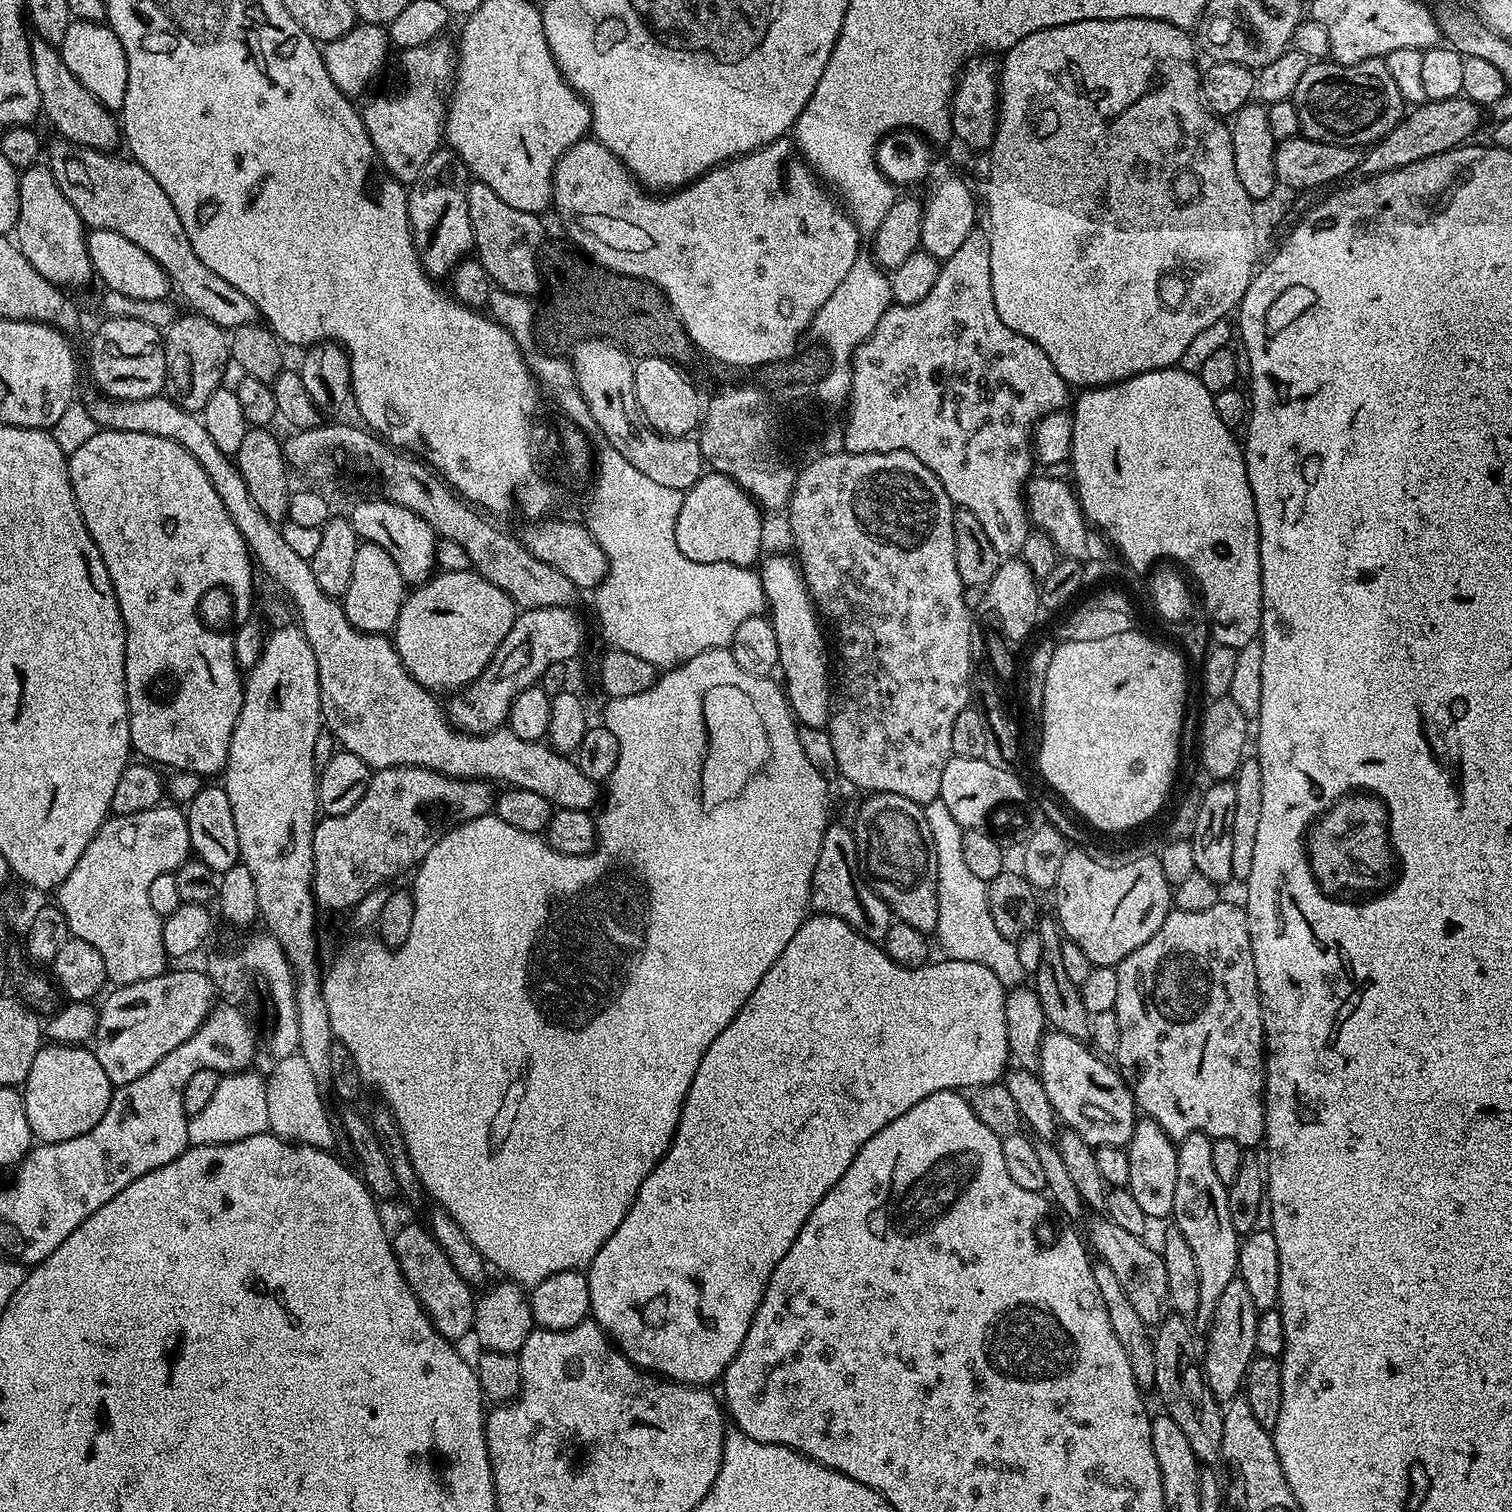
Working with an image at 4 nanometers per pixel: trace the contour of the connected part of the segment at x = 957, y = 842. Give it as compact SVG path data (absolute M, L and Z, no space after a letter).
M943 799L935 800L927 805L926 811L930 830L936 847L938 858L938 926L935 939L940 939L940 948L947 959L962 964L981 964L988 972L996 975L996 981L1011 990L1025 983L1026 974L1022 970L1022 958L1018 958L1016 945L1004 937L994 926L994 918L990 918L990 902L988 886L985 880L978 878L970 870L962 855L962 825L954 815L953 809L944 805Z

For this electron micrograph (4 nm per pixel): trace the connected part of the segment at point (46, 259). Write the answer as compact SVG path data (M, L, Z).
M43 163L23 169L19 178L18 218L14 240L20 253L50 283L65 290L82 287L88 279L93 279L94 273L88 253L86 229L78 210L74 210L70 202L66 202L66 194L58 190L58 182L51 168Z

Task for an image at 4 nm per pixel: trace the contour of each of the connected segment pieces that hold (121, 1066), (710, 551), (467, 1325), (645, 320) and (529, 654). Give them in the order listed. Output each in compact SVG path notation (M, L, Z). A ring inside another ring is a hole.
M192 968L172 971L165 970L158 978L146 978L146 982L113 987L113 992L103 997L104 1005L99 1005L96 1016L94 1051L113 1086L129 1084L134 1078L142 1078L146 1070L154 1070L170 1050L182 1046L202 1027L212 1011L214 987L207 973Z
M705 471L700 481L684 493L674 530L678 550L694 562L755 565L761 559L760 543L764 540L764 520L760 515L760 505L736 480L721 472Z
M421 1224L402 1225L391 1237L392 1249L398 1258L400 1273L424 1307L424 1312L432 1319L436 1333L450 1341L460 1342L464 1335L472 1332L477 1297L472 1296L473 1285L466 1283L462 1274L458 1274L431 1231Z
M545 242L538 249L538 271L546 292L548 288L548 301L539 305L534 332L545 349L568 350L582 340L607 340L642 360L651 356L673 362L691 358L692 340L659 286L637 276L611 272L568 248Z
M571 607L521 611L486 670L482 670L475 682L461 688L449 699L452 701L446 704L446 715L452 726L473 734L493 732L507 721L514 698L518 698L522 690L533 687L546 666L577 659L581 655L580 620L572 611Z

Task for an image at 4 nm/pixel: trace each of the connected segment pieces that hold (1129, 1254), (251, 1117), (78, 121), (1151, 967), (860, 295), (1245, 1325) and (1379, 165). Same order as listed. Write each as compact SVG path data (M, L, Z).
M1104 1214L1089 1215L1087 1241L1091 1244L1099 1259L1110 1270L1114 1270L1114 1275L1118 1277L1118 1282L1122 1282L1122 1290L1126 1290L1126 1298L1134 1306L1138 1313L1138 1318L1150 1326L1159 1325L1169 1311L1168 1303L1168 1282L1166 1280L1166 1262L1160 1257L1159 1251L1148 1244L1141 1237L1130 1234L1130 1230L1122 1230L1113 1220L1108 1219Z
M256 1070L230 1072L221 1075L218 1091L210 1097L210 1103L187 1121L187 1143L192 1146L214 1146L238 1142L242 1138L263 1136L269 1131L268 1123L265 1077L261 1074L259 1076Z
M39 38L31 41L32 65L34 66L34 79L38 81L38 94L40 95L40 111L57 128L63 139L93 148L99 152L112 152L119 149L122 144L122 128L109 109L103 108L86 86L82 86L66 70L66 62L62 62L59 47Z
M1221 902L1210 906L1210 910L1194 910L1169 912L1166 922L1158 926L1154 938L1150 942L1142 942L1138 950L1126 954L1120 964L1115 965L1118 974L1118 1002L1115 1014L1118 1018L1118 1030L1122 1030L1122 1042L1118 1042L1118 1050L1114 1057L1115 1067L1128 1084L1132 1097L1136 1099L1137 1109L1147 1119L1158 1122L1166 1134L1174 1141L1182 1141L1190 1134L1204 1132L1213 1140L1233 1140L1245 1150L1255 1149L1264 1138L1264 1015L1260 1005L1258 978L1254 970L1254 950L1250 946L1250 926L1248 913L1236 904Z
M861 254L856 257L854 266L850 266L850 274L846 274L842 286L838 286L838 290L834 290L834 294L830 294L830 298L826 298L824 305L816 311L810 325L810 336L825 344L820 346L827 350L833 363L848 364L858 345L872 333L874 326L878 326L878 318L882 318L893 303L892 282L885 269Z
M1239 1278L1230 1281L1218 1302L1216 1315L1212 1318L1210 1331L1207 1333L1208 1345L1205 1348L1203 1345L1202 1348L1204 1381L1221 1402L1237 1399L1244 1383L1246 1370L1258 1355L1256 1339L1259 1317L1260 1312L1254 1306L1254 1298L1250 1298L1250 1290L1246 1287L1246 1282L1242 1282Z
M1463 95L1417 104L1400 123L1394 125L1383 138L1363 153L1359 171L1364 176L1377 176L1395 168L1410 166L1410 162L1418 162L1422 158L1449 152L1450 149L1475 137L1472 135L1480 124L1480 112L1482 112L1481 105L1465 100Z

